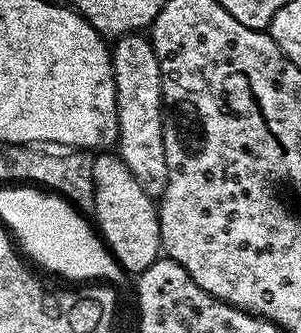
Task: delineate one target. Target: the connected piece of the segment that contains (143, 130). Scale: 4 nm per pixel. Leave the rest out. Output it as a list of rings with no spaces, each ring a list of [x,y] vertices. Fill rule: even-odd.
[[[127,33],[124,37],[115,38],[111,46],[112,74],[116,88],[116,145],[118,155],[130,167],[130,173],[146,191],[146,195],[158,199],[164,193],[168,182],[166,171],[166,147],[164,146],[164,100],[162,99],[162,75],[160,60],[154,51],[151,40],[140,33]]]

